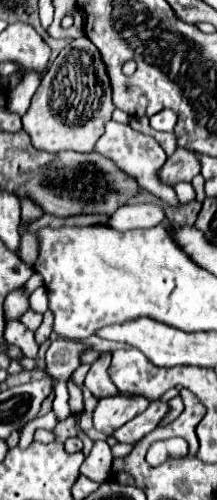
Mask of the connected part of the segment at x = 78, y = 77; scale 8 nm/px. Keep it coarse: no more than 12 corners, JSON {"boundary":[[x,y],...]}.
{"boundary":[[72,40],[22,128],[34,148],[92,152],[114,112],[98,48]]}

